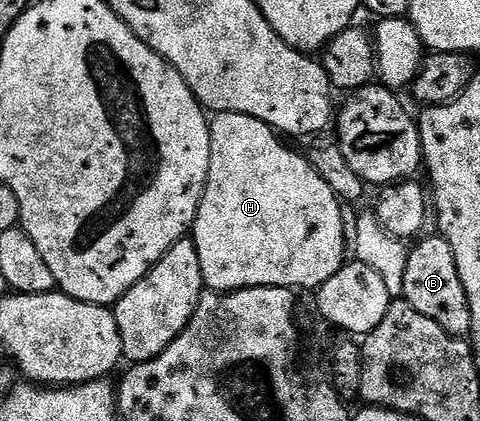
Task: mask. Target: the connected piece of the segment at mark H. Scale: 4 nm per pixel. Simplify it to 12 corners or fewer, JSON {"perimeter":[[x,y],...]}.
{"perimeter":[[251,115],[209,122],[205,289],[317,291],[342,202]]}

